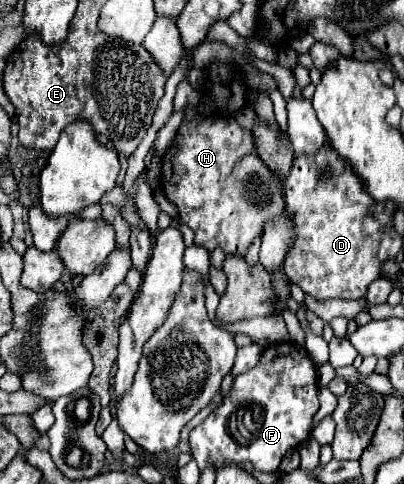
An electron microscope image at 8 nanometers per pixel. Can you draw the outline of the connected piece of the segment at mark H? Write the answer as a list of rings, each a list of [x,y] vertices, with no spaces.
[[[235,117],[185,119],[163,155],[161,183],[165,197],[177,205],[181,223],[193,229],[195,245],[209,251],[223,247],[227,255],[245,257],[265,221],[283,209],[281,177],[259,159],[251,131],[243,129]]]

